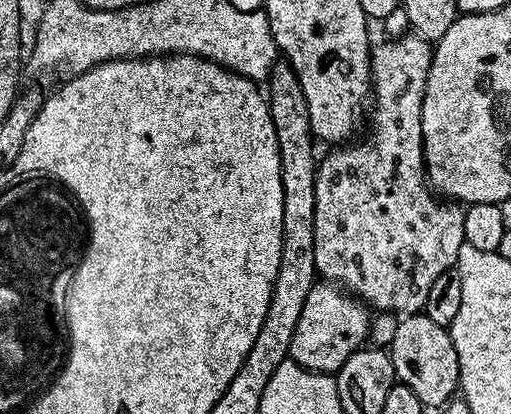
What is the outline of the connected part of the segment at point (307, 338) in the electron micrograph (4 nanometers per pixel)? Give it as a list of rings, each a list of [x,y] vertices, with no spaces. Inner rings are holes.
[[[329,280],[315,281],[312,292],[308,292],[308,300],[304,300],[304,309],[300,311],[300,320],[292,335],[289,361],[313,374],[337,375],[344,360],[363,349],[371,319],[371,311],[365,302]]]

